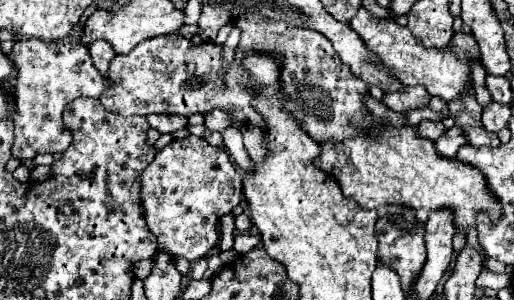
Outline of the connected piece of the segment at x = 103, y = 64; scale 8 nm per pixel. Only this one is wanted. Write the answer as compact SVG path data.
M96 40L90 44L90 54L92 54L92 60L96 64L96 68L106 74L108 72L108 66L110 66L110 60L116 56L116 52L112 50L112 44L106 44L106 40Z

